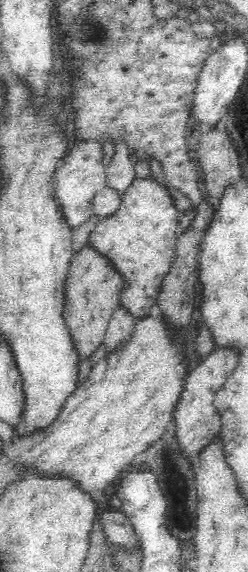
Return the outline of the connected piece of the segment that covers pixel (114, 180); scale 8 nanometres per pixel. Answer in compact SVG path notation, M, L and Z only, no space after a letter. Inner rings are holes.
M117 141L114 147L112 161L104 171L107 176L107 187L124 193L130 187L130 183L136 179L135 167L132 165L129 149L124 141Z

